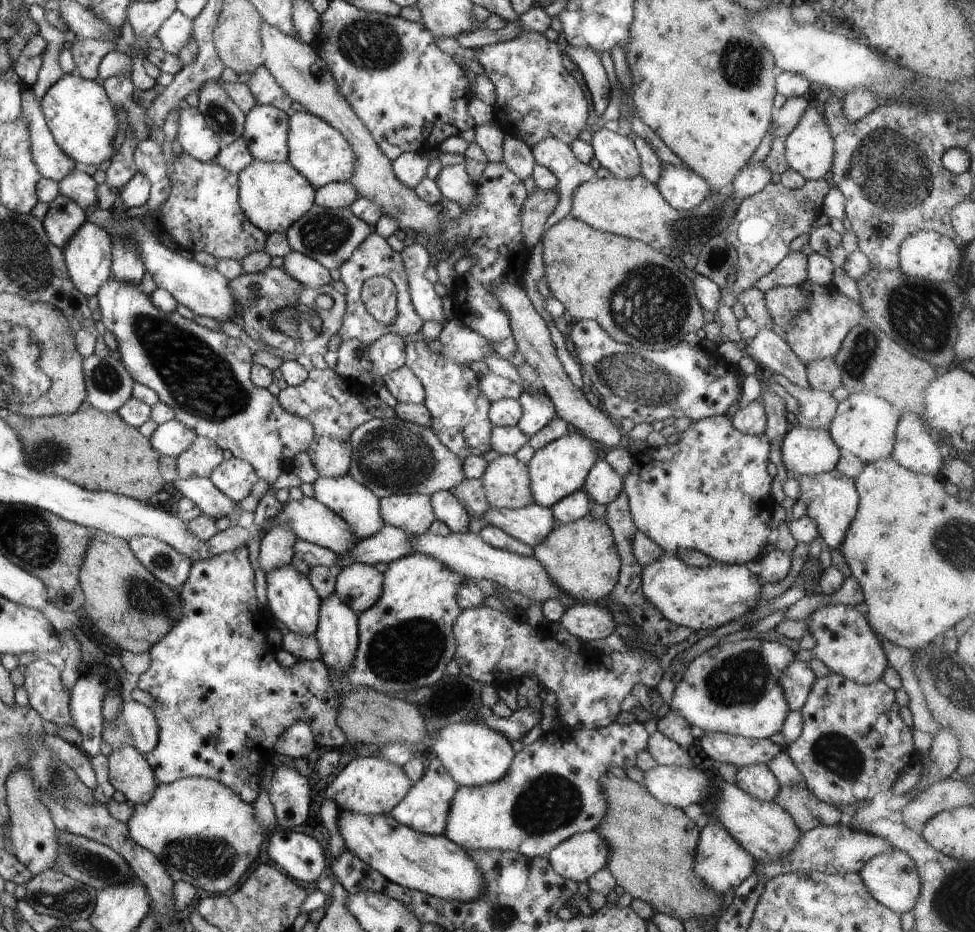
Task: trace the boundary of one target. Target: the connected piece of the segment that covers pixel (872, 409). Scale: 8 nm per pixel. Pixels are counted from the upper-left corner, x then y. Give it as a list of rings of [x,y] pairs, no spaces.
[[[850,393],[838,403],[827,431],[843,453],[854,455],[867,465],[892,456],[899,417],[900,412],[882,397],[872,393]]]

